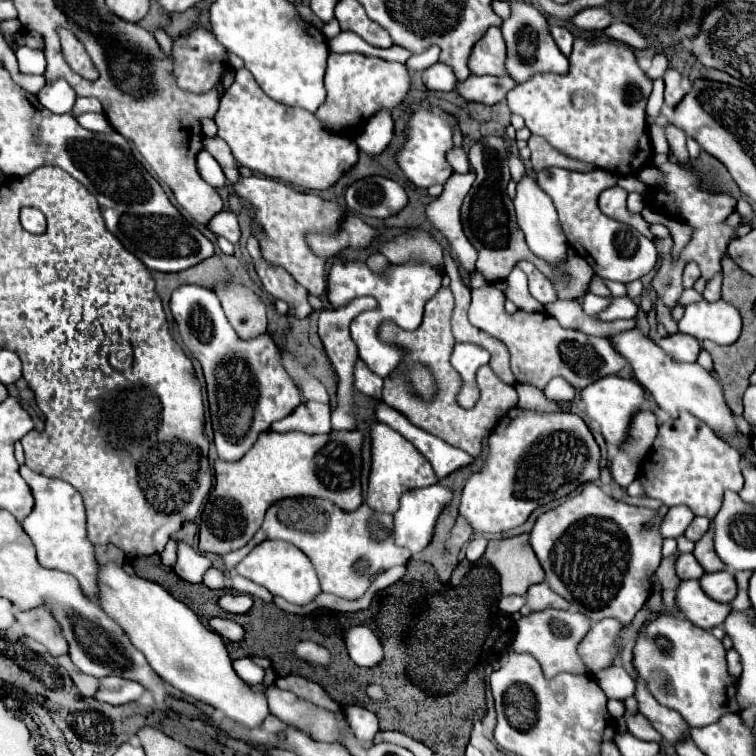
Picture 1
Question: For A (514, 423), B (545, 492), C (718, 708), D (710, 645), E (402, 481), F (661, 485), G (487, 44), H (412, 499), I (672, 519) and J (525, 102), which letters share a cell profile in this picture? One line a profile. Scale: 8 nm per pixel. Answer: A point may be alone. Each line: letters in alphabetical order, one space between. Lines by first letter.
A B
C D
E
F
G
H
I
J

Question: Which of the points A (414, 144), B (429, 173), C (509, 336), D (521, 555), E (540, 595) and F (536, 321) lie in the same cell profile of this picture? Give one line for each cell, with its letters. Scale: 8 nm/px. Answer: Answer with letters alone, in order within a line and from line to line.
A B
C F
D
E

